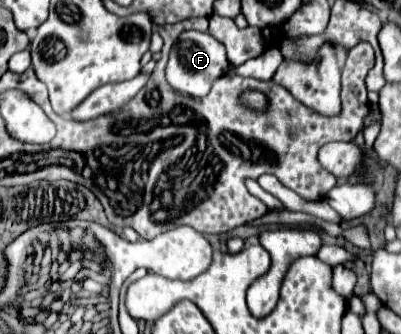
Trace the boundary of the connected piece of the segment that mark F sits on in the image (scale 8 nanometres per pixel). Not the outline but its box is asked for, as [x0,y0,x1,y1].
[166,31,230,97]

